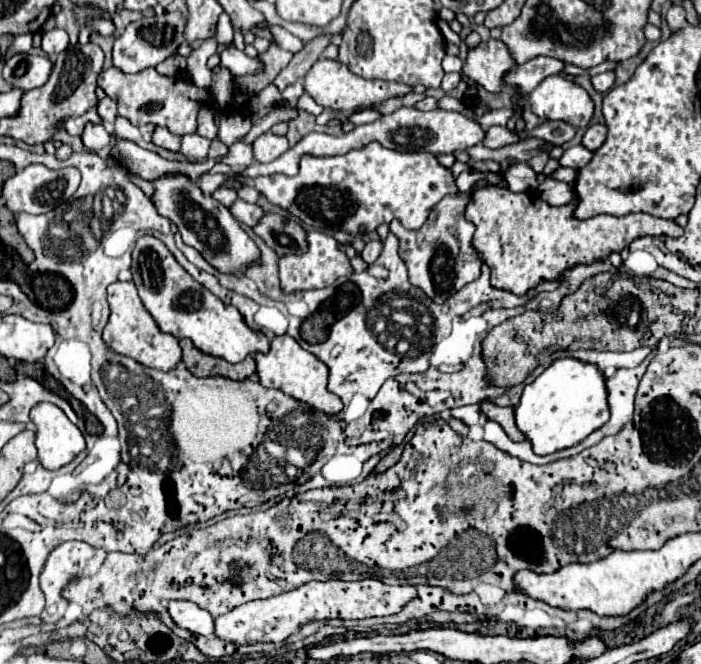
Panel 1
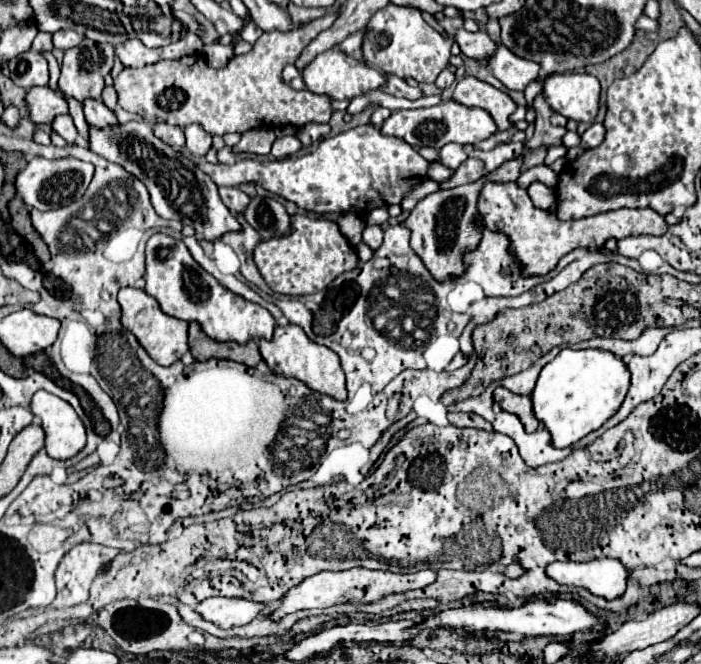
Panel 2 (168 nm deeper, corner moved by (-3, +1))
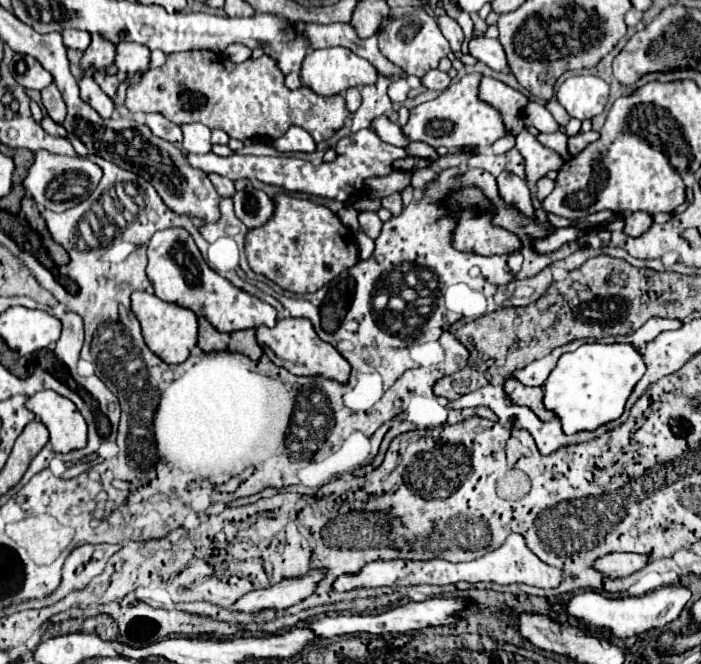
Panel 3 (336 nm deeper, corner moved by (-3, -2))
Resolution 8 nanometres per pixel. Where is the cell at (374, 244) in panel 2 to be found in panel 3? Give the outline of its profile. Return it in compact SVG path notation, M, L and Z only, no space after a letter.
M359 212L359 224L361 224L361 230L367 236L371 236L373 240L379 236L381 226L383 226L383 222L377 216L377 212Z

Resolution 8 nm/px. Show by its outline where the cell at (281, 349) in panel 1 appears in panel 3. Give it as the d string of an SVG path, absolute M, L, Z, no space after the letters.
M281 318L277 320L277 324L273 328L267 326L259 326L257 328L257 342L261 348L269 348L273 352L273 356L277 358L277 364L283 366L285 370L289 370L291 374L297 376L325 376L337 382L347 382L351 366L349 362L337 352L335 346L331 346L329 342L323 342L311 320L307 318Z

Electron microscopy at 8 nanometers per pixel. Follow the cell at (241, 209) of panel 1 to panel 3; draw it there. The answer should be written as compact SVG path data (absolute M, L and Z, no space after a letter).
M209 174L209 180L213 182L213 186L217 188L217 192L219 192L221 196L233 196L235 186L233 186L233 182L231 182L229 178L219 176L219 174Z

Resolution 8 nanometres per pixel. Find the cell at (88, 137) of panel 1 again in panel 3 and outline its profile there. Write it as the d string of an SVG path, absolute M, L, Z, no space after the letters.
M83 76L79 78L79 88L81 88L81 100L91 104L103 118L109 118L115 110L113 100L99 88L93 76Z

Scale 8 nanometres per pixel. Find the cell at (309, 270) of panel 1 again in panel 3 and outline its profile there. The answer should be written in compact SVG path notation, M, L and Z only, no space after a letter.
M285 192L275 194L273 204L271 220L259 228L251 228L245 236L245 254L253 272L265 274L283 290L305 294L319 290L359 262L355 234L327 206L293 198Z

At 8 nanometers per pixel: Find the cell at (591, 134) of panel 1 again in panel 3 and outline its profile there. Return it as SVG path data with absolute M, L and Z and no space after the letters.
M591 130L591 132L581 132L581 134L573 136L573 138L569 138L569 142L567 142L569 154L571 154L571 156L579 154L589 142L593 142L593 140L597 140L597 138L599 138L599 132L595 132L595 130Z

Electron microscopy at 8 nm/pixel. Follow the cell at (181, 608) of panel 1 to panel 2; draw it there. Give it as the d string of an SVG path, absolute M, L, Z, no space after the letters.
M211 597L197 605L197 613L215 623L219 629L231 629L239 625L247 625L261 613L263 605L251 603L245 599L227 599L227 597Z

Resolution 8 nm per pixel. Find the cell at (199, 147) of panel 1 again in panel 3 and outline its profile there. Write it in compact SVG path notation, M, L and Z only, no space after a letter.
M199 122L183 124L183 148L193 154L207 154L211 150L211 130Z

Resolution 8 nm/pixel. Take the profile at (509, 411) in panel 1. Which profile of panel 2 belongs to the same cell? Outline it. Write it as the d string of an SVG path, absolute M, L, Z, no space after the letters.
M497 387L497 389L493 391L493 399L495 399L495 403L497 403L503 411L517 415L517 417L521 419L521 423L523 423L523 427L525 427L527 433L537 431L539 421L533 417L531 397L529 397L529 395L523 397L523 395L515 395L515 393L511 393L511 391L503 389L503 387Z

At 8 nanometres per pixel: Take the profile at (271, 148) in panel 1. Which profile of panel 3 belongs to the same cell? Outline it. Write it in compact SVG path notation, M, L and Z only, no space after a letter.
M291 126L283 136L279 136L273 146L279 150L279 152L315 152L315 140L313 136L299 128L299 126Z

